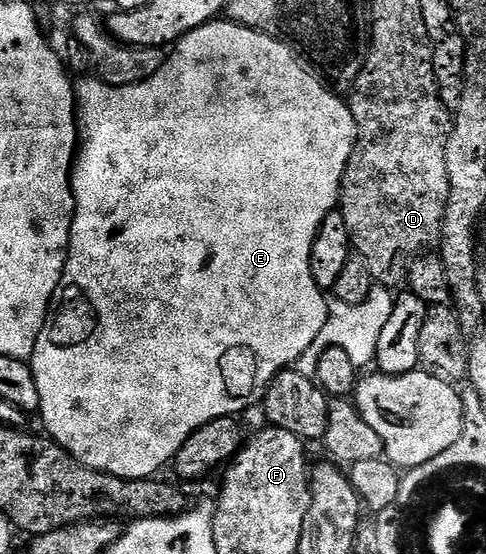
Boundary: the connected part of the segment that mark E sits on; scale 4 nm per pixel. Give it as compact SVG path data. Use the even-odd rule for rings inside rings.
M216 18L209 24L202 24L197 30L185 34L179 39L179 43L170 49L169 55L164 59L161 70L153 74L148 80L142 80L139 84L126 84L123 88L108 87L107 92L99 92L96 96L80 95L77 100L77 123L79 125L79 143L75 154L75 163L71 169L71 189L75 195L75 217L71 227L71 245L67 251L67 261L59 288L55 297L51 300L51 311L47 313L47 321L37 338L37 348L33 350L30 358L31 373L37 382L37 394L39 395L38 415L43 416L43 424L46 435L60 444L62 448L77 462L89 466L93 470L101 470L105 474L113 474L117 478L126 480L145 480L154 477L163 467L170 465L175 459L177 450L189 438L189 434L196 432L201 426L213 422L213 418L225 418L226 416L238 417L239 412L251 408L260 403L267 395L267 388L273 382L273 378L279 372L290 369L301 354L313 345L322 327L327 322L328 297L324 289L317 286L317 282L311 273L311 251L317 230L321 222L325 222L325 214L336 211L341 200L343 190L343 175L349 166L349 158L355 149L355 142L359 138L359 128L351 113L351 105L346 99L334 96L317 77L303 69L304 61L290 47L287 48L282 39L270 36L264 32L258 32L256 28L247 28L243 24L234 24L226 18Z

